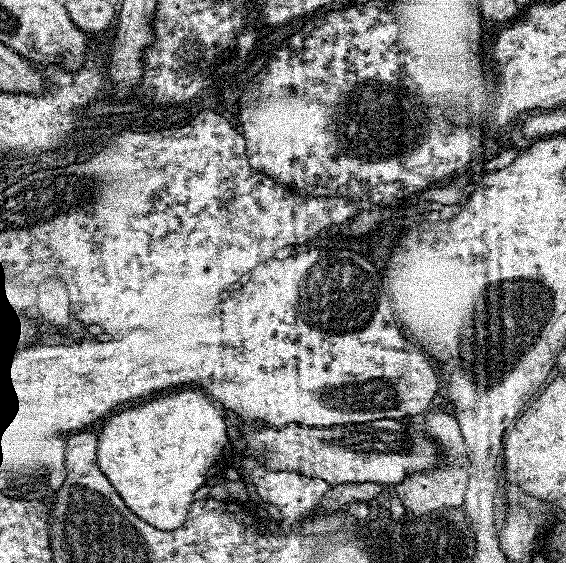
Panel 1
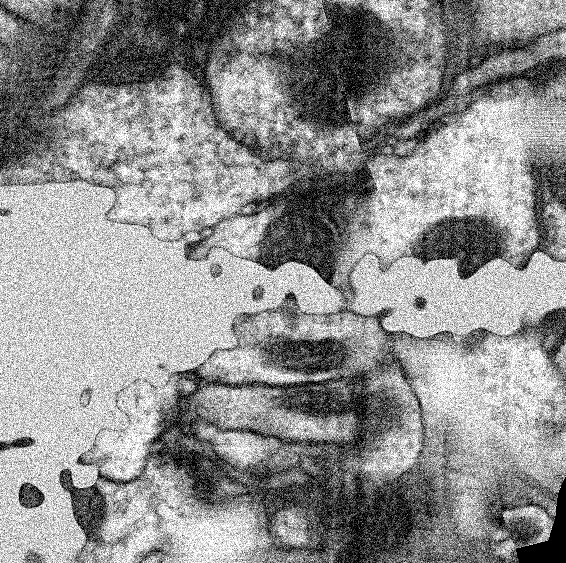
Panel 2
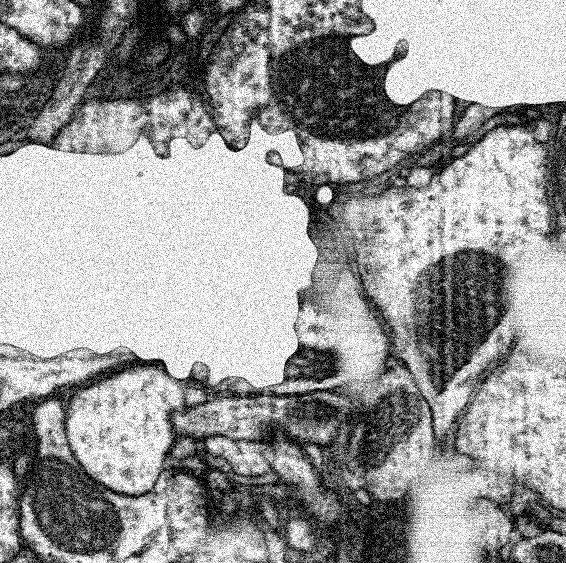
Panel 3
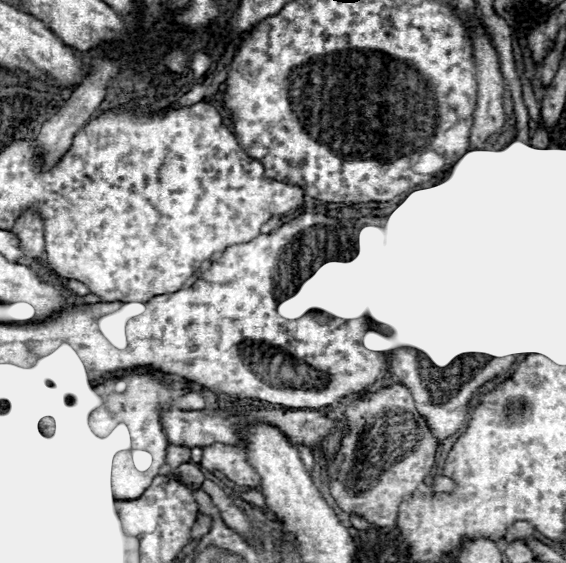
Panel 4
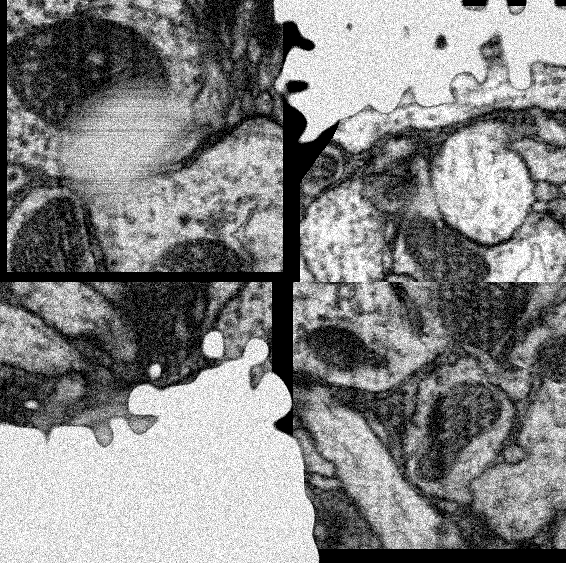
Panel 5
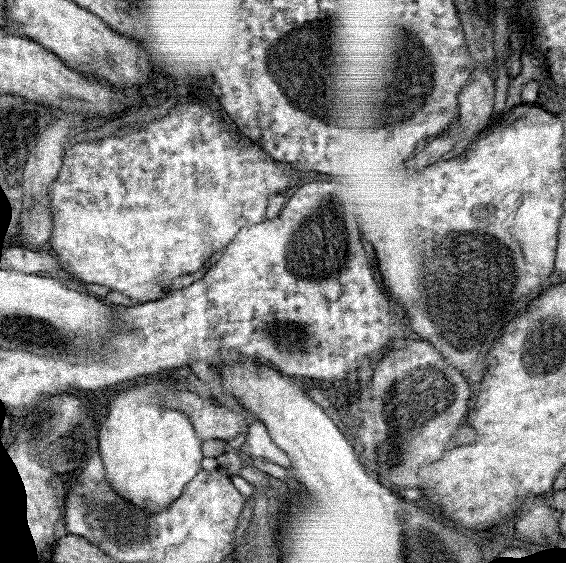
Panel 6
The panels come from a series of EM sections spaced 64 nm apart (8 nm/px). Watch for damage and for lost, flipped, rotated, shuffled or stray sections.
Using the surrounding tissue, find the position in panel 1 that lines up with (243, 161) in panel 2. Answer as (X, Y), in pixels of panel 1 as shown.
(277, 204)

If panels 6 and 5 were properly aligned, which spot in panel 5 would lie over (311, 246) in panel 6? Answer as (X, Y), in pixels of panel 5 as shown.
(40, 250)

